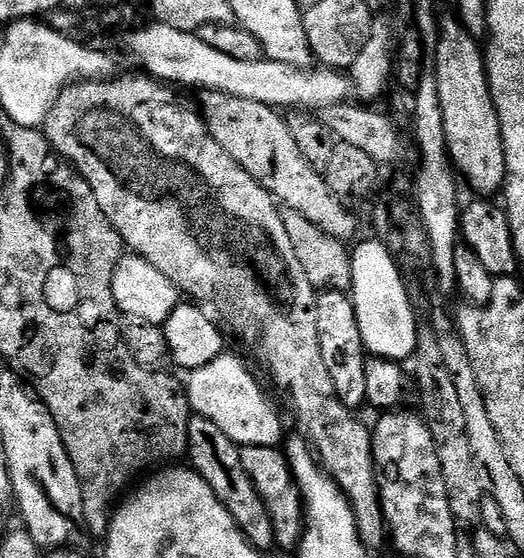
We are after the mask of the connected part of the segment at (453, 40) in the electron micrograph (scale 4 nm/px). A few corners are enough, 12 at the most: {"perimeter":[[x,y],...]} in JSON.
{"perimeter":[[441,19],[436,73],[448,157],[480,198],[503,189],[486,56]]}

